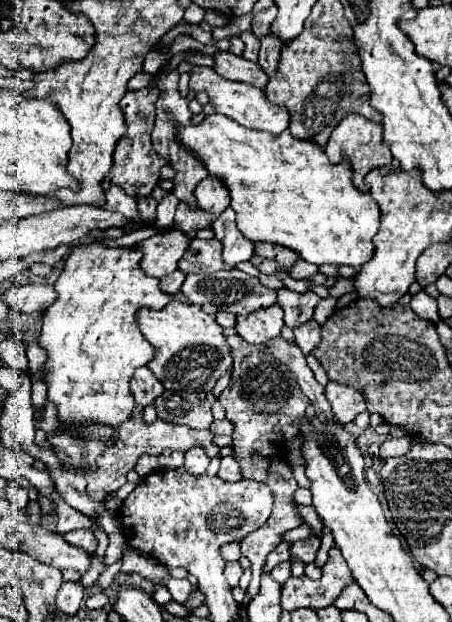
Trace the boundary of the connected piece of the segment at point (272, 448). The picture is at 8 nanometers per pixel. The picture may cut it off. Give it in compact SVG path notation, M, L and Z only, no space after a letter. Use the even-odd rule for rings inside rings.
M238 334L228 336L228 344L234 356L232 378L230 378L230 386L220 394L218 400L226 410L226 418L234 426L232 450L242 468L244 478L266 482L274 494L274 510L268 522L260 526L256 532L248 534L240 542L242 556L246 556L252 564L252 582L246 588L248 596L240 604L240 606L246 606L260 588L260 574L262 574L268 552L272 552L282 542L284 532L294 530L296 526L304 522L302 516L296 512L296 502L294 502L294 492L298 484L294 480L292 468L290 466L286 468L286 464L282 464L282 448L286 442L298 436L296 426L298 426L298 420L304 416L308 398L300 392L300 386L296 384L296 378L292 376L292 372L288 372L288 368L280 368L274 356L268 356L268 352L264 352L264 346L252 346L244 342ZM254 456L260 456L262 460L258 464L252 464Z

